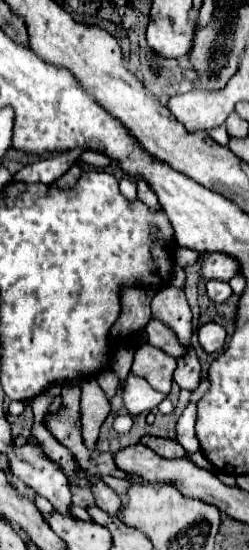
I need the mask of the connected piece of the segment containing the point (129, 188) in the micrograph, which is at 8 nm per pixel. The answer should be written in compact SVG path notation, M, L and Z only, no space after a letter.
M124 177L120 179L120 193L126 199L134 199L136 197L136 181L132 177Z

